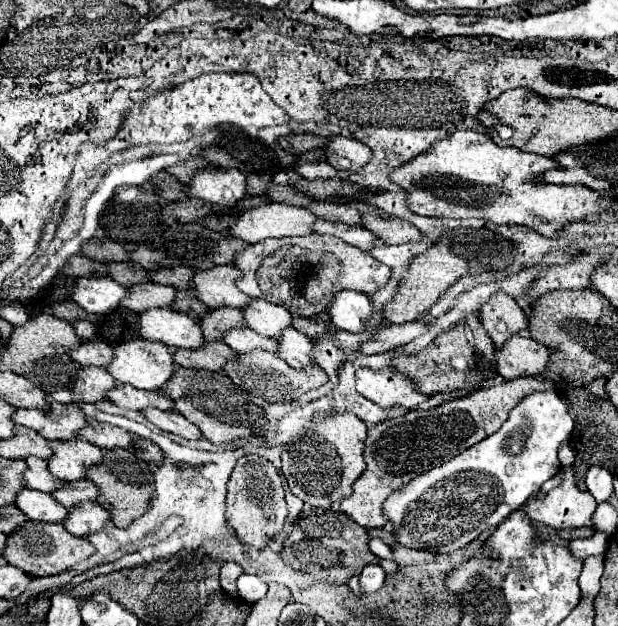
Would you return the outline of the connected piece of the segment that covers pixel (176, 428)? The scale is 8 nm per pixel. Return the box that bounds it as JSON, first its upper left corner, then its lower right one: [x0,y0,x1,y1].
[144,409,202,439]

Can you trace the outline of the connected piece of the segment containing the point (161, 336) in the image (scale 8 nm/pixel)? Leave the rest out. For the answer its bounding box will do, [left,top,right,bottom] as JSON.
[140,309,204,349]

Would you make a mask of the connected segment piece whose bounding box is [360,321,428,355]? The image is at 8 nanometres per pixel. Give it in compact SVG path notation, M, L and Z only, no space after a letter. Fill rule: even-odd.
M404 323L404 325L384 325L378 335L360 347L360 353L386 353L398 349L416 337L428 333L428 323Z

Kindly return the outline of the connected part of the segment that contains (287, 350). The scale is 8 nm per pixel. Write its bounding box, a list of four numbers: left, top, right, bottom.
[278,329,314,369]

